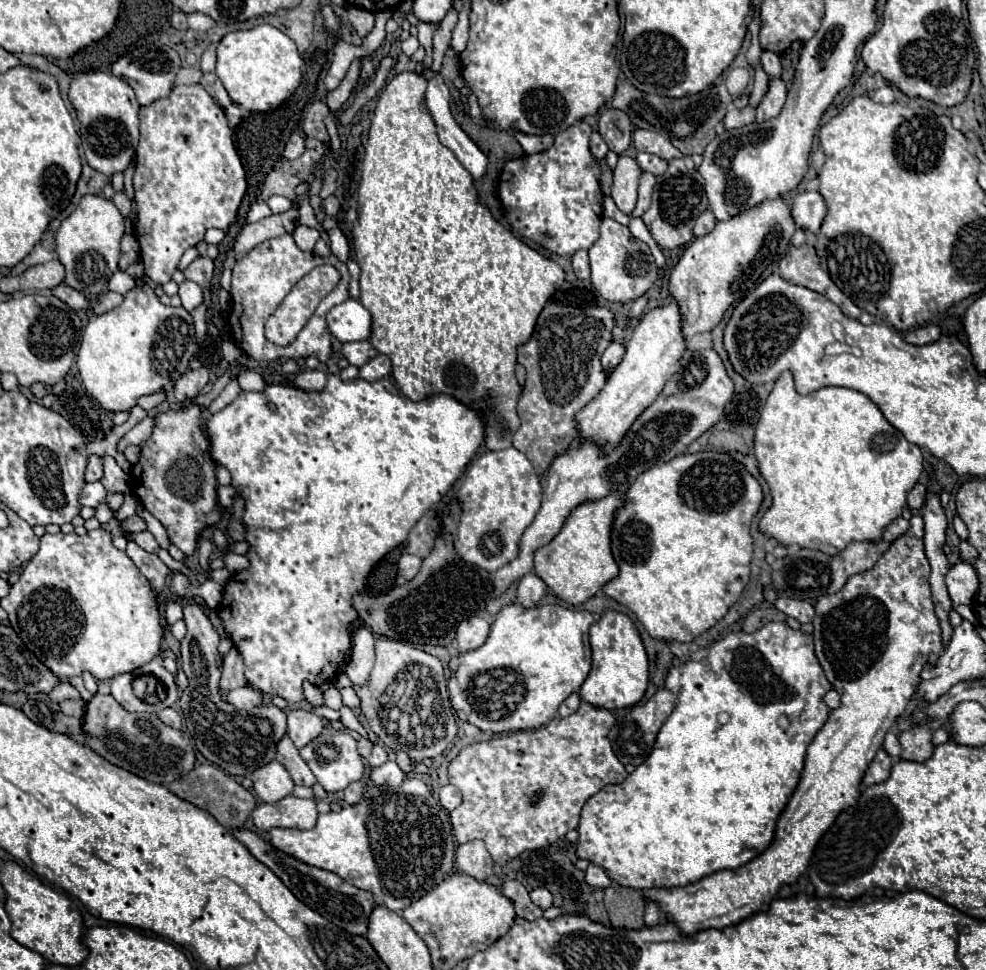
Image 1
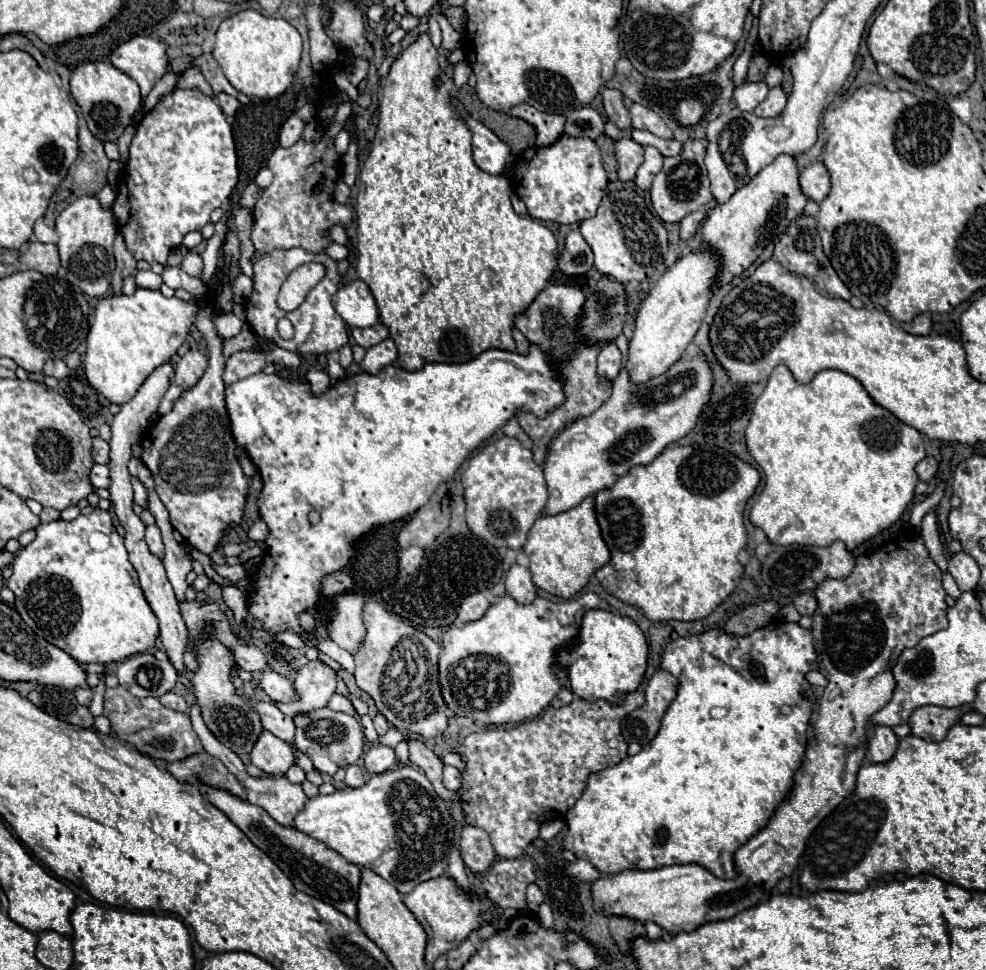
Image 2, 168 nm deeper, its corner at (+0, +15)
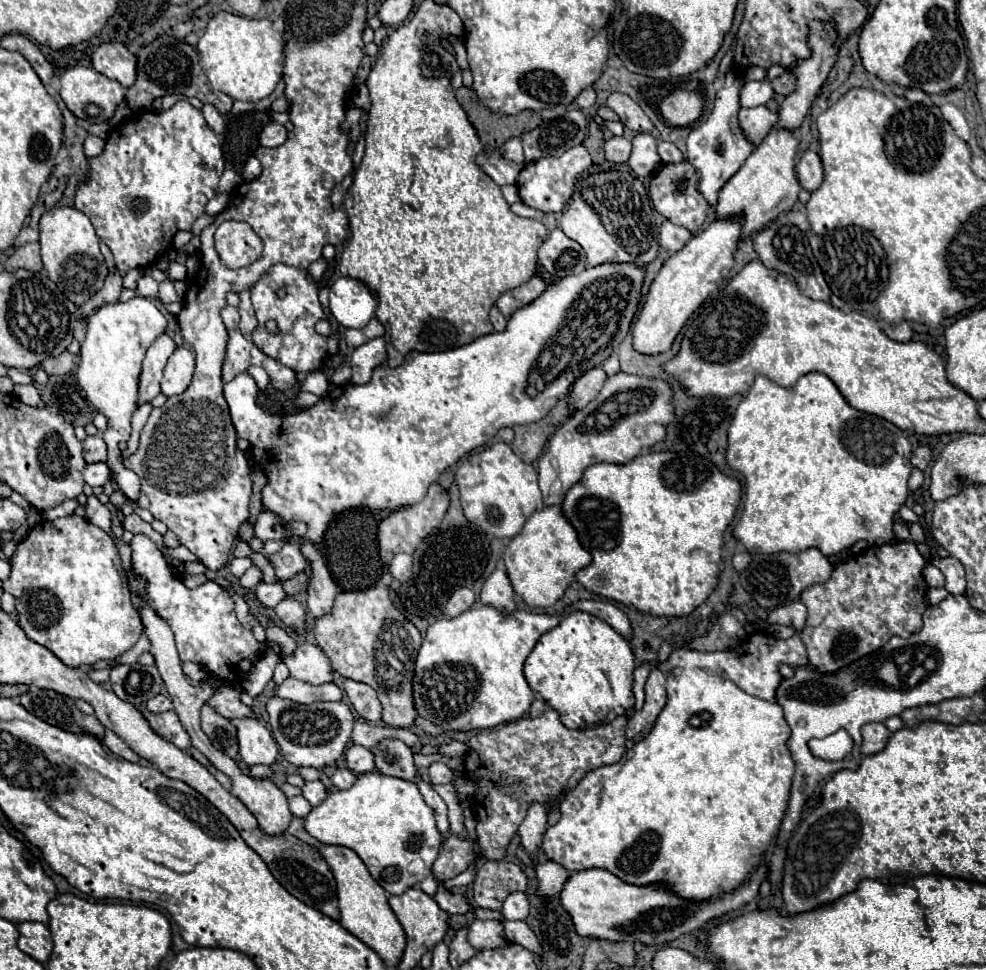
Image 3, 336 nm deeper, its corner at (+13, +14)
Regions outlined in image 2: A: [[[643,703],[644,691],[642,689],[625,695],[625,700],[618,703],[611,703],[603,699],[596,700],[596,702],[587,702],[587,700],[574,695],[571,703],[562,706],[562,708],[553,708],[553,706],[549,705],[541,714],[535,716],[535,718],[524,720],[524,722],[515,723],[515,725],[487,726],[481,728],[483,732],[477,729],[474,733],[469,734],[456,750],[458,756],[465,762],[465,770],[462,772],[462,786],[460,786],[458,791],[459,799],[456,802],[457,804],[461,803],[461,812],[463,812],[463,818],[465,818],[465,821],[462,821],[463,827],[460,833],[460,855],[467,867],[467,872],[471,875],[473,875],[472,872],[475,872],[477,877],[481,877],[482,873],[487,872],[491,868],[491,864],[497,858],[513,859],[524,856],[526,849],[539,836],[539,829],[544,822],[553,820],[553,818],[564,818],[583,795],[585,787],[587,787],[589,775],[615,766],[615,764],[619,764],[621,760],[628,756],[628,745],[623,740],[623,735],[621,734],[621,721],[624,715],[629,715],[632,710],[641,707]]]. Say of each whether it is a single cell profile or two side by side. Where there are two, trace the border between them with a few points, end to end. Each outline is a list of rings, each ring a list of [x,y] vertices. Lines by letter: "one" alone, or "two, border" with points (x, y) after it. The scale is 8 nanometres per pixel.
A: two, border (463, 825), (470, 824), (481, 827), (488, 835), (497, 857)

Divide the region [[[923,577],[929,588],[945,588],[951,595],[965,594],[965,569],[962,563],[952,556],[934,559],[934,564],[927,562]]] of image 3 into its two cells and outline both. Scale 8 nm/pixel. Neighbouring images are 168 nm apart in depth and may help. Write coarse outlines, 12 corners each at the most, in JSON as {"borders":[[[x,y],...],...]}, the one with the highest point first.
{"borders":[[[934,559],[951,595],[965,594],[965,569],[958,559]],[[931,562],[923,577],[929,588],[944,588],[944,574]]]}

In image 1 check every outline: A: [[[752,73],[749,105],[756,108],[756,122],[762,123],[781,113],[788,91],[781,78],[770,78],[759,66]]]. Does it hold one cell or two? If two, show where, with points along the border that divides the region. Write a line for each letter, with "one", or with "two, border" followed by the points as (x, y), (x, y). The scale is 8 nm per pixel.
A: two, border (770, 78), (764, 96), (755, 107)

